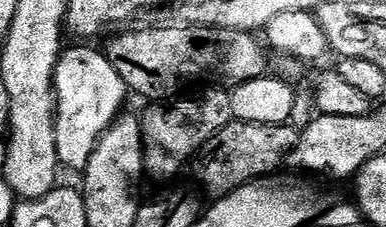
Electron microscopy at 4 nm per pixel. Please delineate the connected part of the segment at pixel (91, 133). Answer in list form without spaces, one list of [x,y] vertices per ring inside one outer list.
[[[70,47],[63,51],[54,68],[54,133],[59,165],[85,168],[96,142],[123,111],[126,96],[128,89],[124,78],[120,78],[105,51]]]

